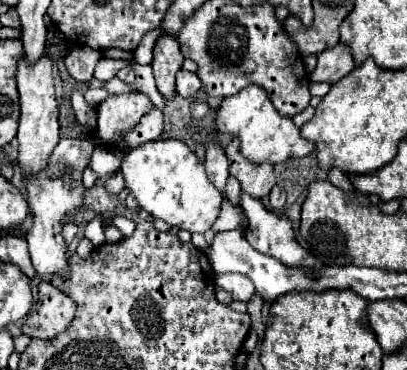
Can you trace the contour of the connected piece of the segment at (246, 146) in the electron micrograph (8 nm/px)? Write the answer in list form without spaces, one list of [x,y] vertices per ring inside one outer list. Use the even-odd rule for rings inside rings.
[[[255,85],[245,87],[241,93],[223,99],[221,107],[215,113],[215,133],[237,137],[241,141],[241,153],[243,153],[243,157],[249,159],[249,161],[253,161],[255,165],[261,165],[261,163],[273,163],[273,165],[277,165],[277,163],[285,163],[291,157],[305,157],[305,155],[309,155],[313,151],[313,143],[305,141],[299,135],[299,127],[293,123],[293,119],[291,117],[281,117],[273,109],[273,103],[269,101],[267,93],[261,87],[255,87]]]

